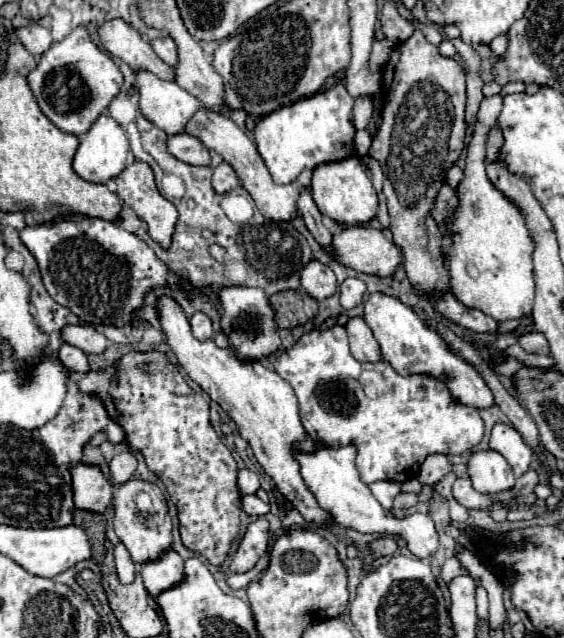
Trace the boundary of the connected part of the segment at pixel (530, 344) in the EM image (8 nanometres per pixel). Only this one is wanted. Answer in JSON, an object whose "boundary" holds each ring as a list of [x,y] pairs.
{"boundary":[[[535,329],[529,333],[523,333],[519,337],[519,345],[529,353],[539,353],[539,355],[547,353],[547,339],[543,337],[543,333],[539,333]]]}

